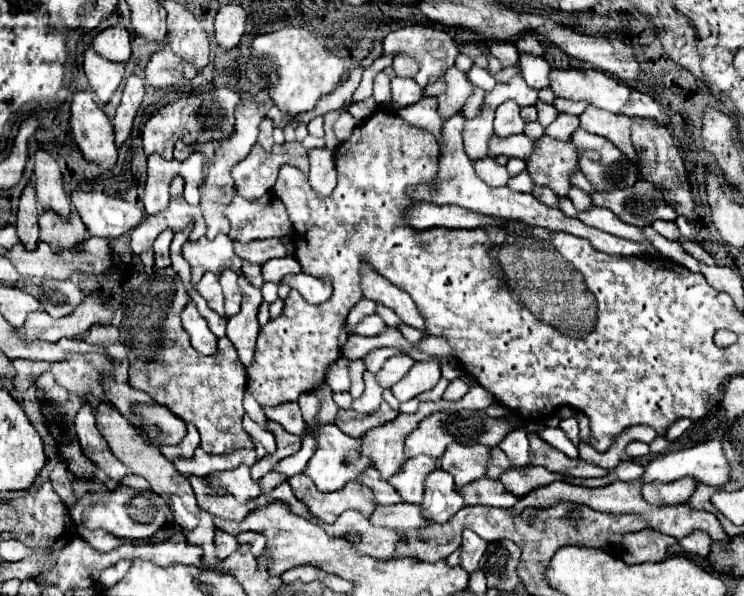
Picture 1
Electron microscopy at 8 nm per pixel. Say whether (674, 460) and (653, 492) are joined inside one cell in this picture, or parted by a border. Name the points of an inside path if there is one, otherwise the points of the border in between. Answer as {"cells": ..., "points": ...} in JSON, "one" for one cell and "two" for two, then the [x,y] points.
{"cells":"two","points":[[642,482],[650,483],[659,480],[663,483],[672,483],[686,476],[694,477],[694,480],[698,482]]}

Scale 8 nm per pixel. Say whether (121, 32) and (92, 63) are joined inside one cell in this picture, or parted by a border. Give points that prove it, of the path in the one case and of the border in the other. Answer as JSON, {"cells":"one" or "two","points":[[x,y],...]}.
{"cells":"two","points":[[92,45],[92,48],[95,49],[95,51],[99,55],[105,57],[105,59],[109,59],[109,61],[114,62],[121,62],[124,64]]}

